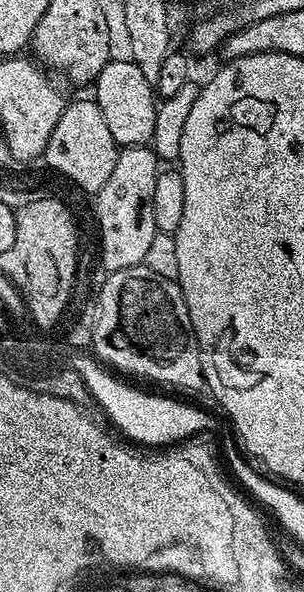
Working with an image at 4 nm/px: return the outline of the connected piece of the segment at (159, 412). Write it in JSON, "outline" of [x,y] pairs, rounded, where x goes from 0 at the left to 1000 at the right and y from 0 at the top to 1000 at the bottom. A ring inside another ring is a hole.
{"outline":[[[247,598],[230,620],[266,633],[286,666],[303,669],[362,715],[418,742],[474,755],[556,755],[704,726],[714,711],[671,693],[618,681],[447,657],[395,642],[306,601]]]}

